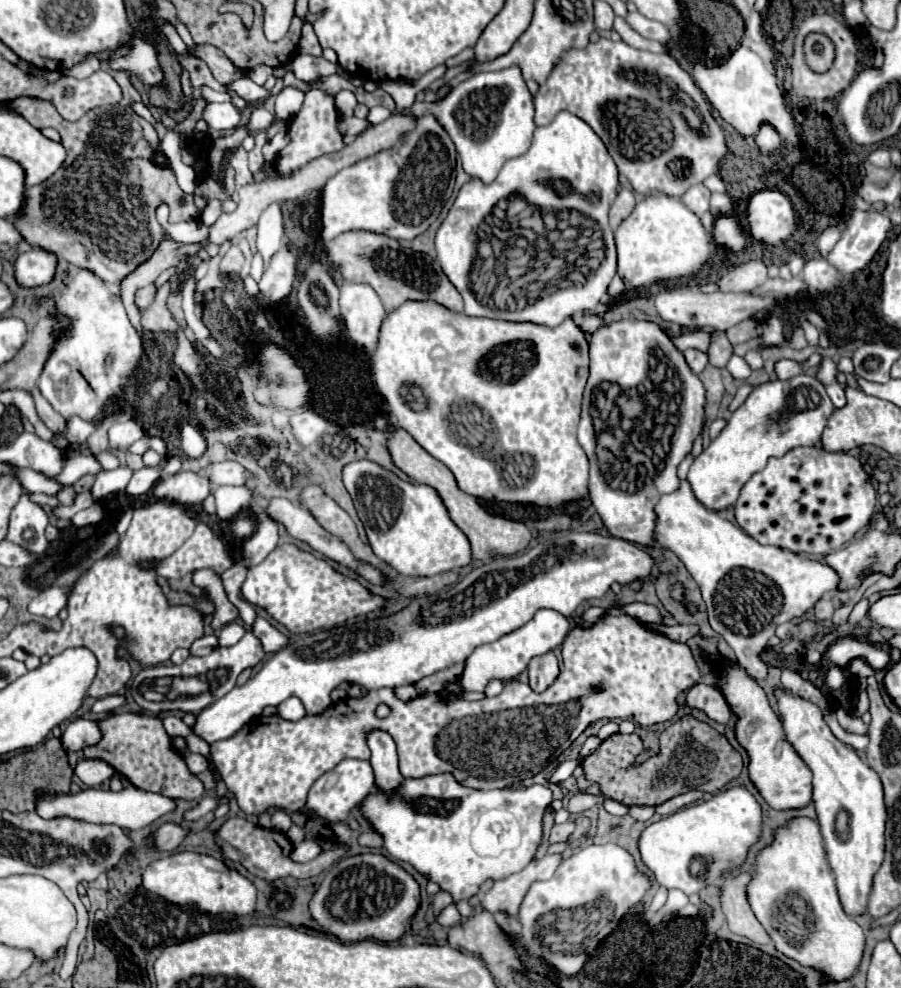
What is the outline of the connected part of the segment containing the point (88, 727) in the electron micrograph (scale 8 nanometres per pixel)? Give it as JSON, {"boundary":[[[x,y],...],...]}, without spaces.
{"boundary":[[[74,719],[68,723],[64,735],[60,737],[66,751],[82,751],[84,747],[96,745],[102,739],[102,731],[96,721]]]}

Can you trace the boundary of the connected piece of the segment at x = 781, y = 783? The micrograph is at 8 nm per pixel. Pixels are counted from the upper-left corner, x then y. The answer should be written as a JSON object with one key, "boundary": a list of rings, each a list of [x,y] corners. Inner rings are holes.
{"boundary":[[[726,663],[722,691],[726,701],[732,705],[734,713],[738,715],[736,739],[748,751],[750,757],[748,771],[754,787],[760,791],[760,795],[766,799],[766,803],[772,809],[784,811],[784,809],[808,807],[812,803],[812,773],[786,741],[782,723],[778,715],[770,709],[762,687],[754,679],[750,679],[746,671],[742,671],[742,667],[734,667]]]}

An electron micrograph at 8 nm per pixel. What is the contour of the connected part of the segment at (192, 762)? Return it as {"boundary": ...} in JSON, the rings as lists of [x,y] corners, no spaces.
{"boundary":[[[188,753],[188,755],[186,755],[186,765],[190,767],[190,771],[192,771],[194,775],[198,775],[198,773],[202,773],[202,771],[206,771],[206,769],[210,767],[210,761],[208,761],[204,755]]]}

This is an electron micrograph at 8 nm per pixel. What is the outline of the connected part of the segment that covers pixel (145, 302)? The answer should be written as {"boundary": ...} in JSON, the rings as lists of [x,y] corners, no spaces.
{"boundary":[[[150,285],[150,287],[146,287],[146,289],[142,289],[142,291],[138,291],[138,295],[136,295],[136,305],[138,305],[140,309],[148,307],[148,305],[152,303],[154,295],[156,295],[156,289],[154,289],[152,285]]]}

